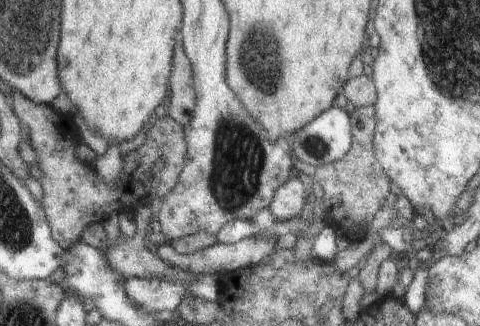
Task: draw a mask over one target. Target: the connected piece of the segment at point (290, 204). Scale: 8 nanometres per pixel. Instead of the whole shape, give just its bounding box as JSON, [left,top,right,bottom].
[268,178,306,221]

